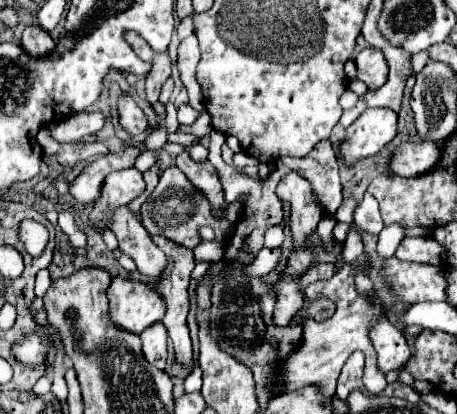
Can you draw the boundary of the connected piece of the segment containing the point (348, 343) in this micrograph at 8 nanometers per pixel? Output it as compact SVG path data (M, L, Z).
M343 264L343 268L337 270L331 280L313 282L305 288L307 298L317 300L321 296L327 296L335 302L337 310L329 320L323 320L323 322L317 322L311 318L303 320L301 344L289 354L289 358L285 358L285 362L281 362L281 378L273 378L273 398L293 392L293 390L301 390L305 386L319 386L321 394L333 394L339 372L341 372L345 360L349 358L349 354L353 354L355 350L361 350L367 360L365 386L369 390L369 394L379 394L385 390L385 386L387 386L385 374L381 374L377 370L377 364L375 364L377 358L375 358L375 350L369 340L369 330L377 324L377 320L381 316L387 314L387 310L385 310L383 300L379 300L379 296L369 298L369 296L363 296L357 292L355 282L353 282L355 272L357 272L357 266Z

